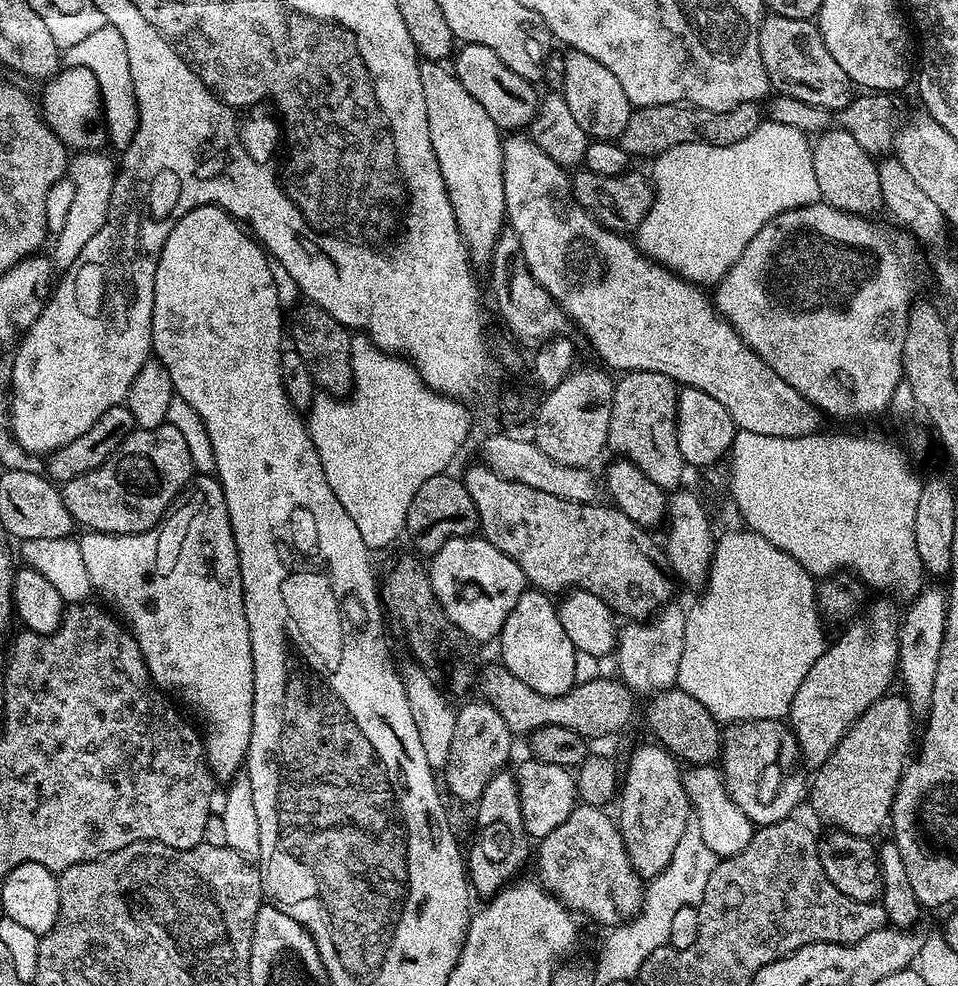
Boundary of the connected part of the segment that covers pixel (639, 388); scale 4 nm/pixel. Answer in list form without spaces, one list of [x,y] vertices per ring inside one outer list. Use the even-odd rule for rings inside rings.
[[[625,372],[615,381],[613,408],[610,410],[607,451],[629,460],[654,486],[665,490],[681,487],[686,465],[678,450],[676,397],[678,385],[666,374]]]

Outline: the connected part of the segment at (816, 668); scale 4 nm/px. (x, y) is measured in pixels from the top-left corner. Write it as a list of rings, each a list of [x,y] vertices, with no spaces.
[[[876,600],[872,605],[869,603],[868,608],[868,617],[865,620],[857,619],[855,622],[857,624],[852,624],[836,641],[829,643],[825,647],[824,652],[818,658],[818,662],[814,662],[814,666],[810,666],[810,674],[806,674],[806,678],[802,678],[802,686],[798,686],[798,694],[794,694],[794,702],[790,706],[786,720],[790,725],[791,731],[796,737],[796,742],[798,745],[799,755],[802,757],[803,763],[804,760],[808,764],[812,764],[813,769],[820,768],[826,762],[826,758],[830,758],[830,754],[834,754],[834,750],[838,746],[838,742],[842,742],[842,738],[848,732],[849,728],[852,727],[853,722],[864,713],[869,706],[879,700],[881,696],[885,695],[889,691],[888,688],[892,684],[892,679],[895,681],[898,676],[898,665],[900,662],[900,641],[898,639],[898,612],[896,616],[896,604],[892,600]]]

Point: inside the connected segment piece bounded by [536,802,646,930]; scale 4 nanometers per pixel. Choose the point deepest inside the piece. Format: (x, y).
(571, 857)

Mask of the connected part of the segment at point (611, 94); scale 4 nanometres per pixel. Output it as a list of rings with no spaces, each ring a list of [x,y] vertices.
[[[568,50],[564,52],[564,61],[566,82],[562,95],[578,126],[582,126],[592,140],[619,141],[634,111],[634,105],[626,98],[626,90],[622,90],[622,82],[618,82],[618,78],[614,78],[614,74],[610,74],[602,62],[590,58],[590,54]]]

